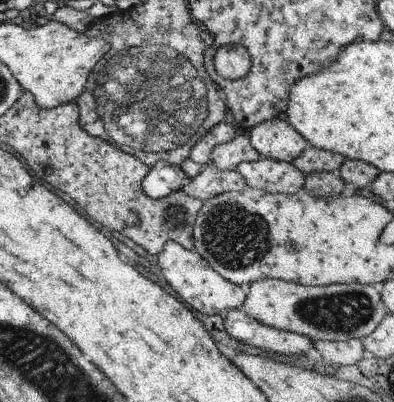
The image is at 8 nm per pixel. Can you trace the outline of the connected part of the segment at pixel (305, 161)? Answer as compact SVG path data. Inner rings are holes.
M308 145L293 164L305 175L316 172L337 173L345 159L343 155Z

